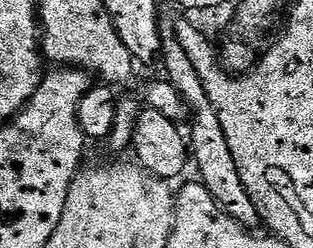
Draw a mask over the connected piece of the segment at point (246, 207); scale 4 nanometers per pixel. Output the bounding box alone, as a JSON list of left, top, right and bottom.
[159,16,261,232]

